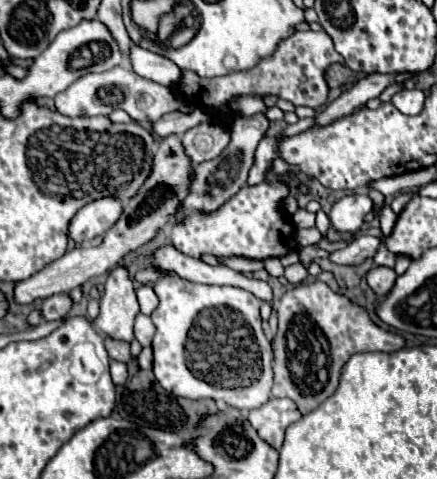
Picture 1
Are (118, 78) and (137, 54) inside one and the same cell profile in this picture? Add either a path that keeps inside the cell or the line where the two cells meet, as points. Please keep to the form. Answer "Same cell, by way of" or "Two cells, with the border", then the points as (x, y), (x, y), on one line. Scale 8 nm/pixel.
Two cells, with the border (129, 67), (138, 76), (142, 76), (142, 78), (147, 78), (162, 86), (170, 87), (172, 90), (177, 90)

